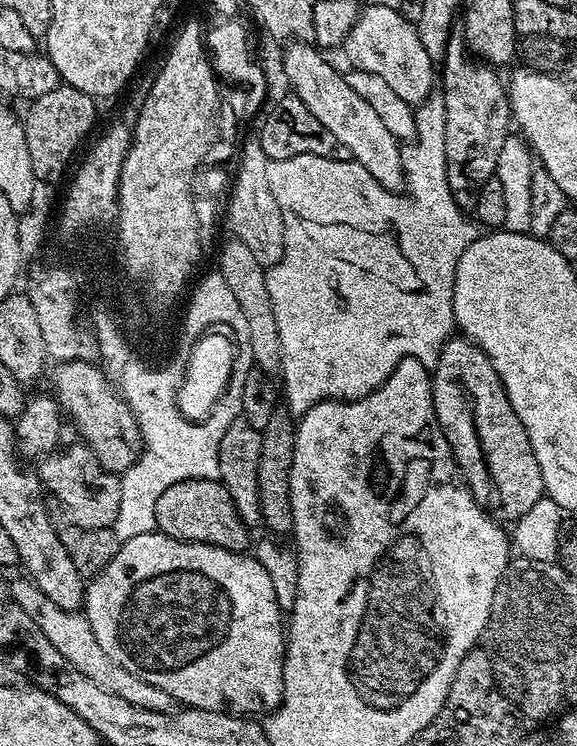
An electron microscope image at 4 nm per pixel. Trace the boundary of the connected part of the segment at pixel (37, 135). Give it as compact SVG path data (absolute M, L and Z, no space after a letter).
M61 83L60 87L50 90L50 94L42 94L42 98L27 105L28 113L23 113L22 123L26 134L26 150L30 150L30 166L37 181L56 186L60 179L65 179L73 163L72 155L81 151L80 143L89 139L88 131L96 124L96 104L97 101L90 94Z

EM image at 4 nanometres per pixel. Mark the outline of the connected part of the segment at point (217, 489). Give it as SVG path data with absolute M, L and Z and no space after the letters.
M183 480L174 482L174 486L166 486L166 490L158 494L154 518L157 529L170 538L213 544L231 552L247 553L250 548L249 525L242 522L234 498L230 498L230 490L226 490L219 480Z

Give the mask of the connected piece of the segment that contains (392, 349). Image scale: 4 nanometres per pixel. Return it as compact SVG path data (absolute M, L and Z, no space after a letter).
M433 94L415 109L416 139L412 149L406 152L406 194L381 189L380 184L357 160L351 158L333 158L332 156L315 156L298 154L294 158L269 160L266 175L270 177L270 190L280 203L282 222L284 223L284 253L277 264L267 269L270 302L274 302L274 318L278 318L278 338L282 338L284 362L282 365L282 392L288 395L286 405L293 416L299 418L323 400L357 400L360 396L370 394L402 362L402 358L418 358L428 369L435 369L442 346L451 340L456 328L454 318L454 274L458 270L458 258L474 242L478 228L471 219L467 220L465 209L454 202L448 171L446 170L446 106L443 95Z

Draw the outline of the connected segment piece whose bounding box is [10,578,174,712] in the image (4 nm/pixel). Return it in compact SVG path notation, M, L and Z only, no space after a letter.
M27 578L13 582L10 596L15 603L25 607L25 613L33 620L37 631L46 634L46 638L50 638L58 654L62 654L62 658L66 658L66 662L70 662L74 670L90 678L90 682L98 682L102 690L110 690L110 694L118 694L126 698L126 702L139 708L155 712L173 711L174 701L170 694L166 694L166 690L158 690L158 686L150 686L150 682L138 678L138 674L130 674L126 666L114 662L114 658L110 658L110 654L102 650L102 646L98 644L98 638L94 638L94 630L87 616L80 612L67 612L54 606L54 602L50 602L50 598L46 598L46 594L42 594L42 590L38 590L38 586Z

